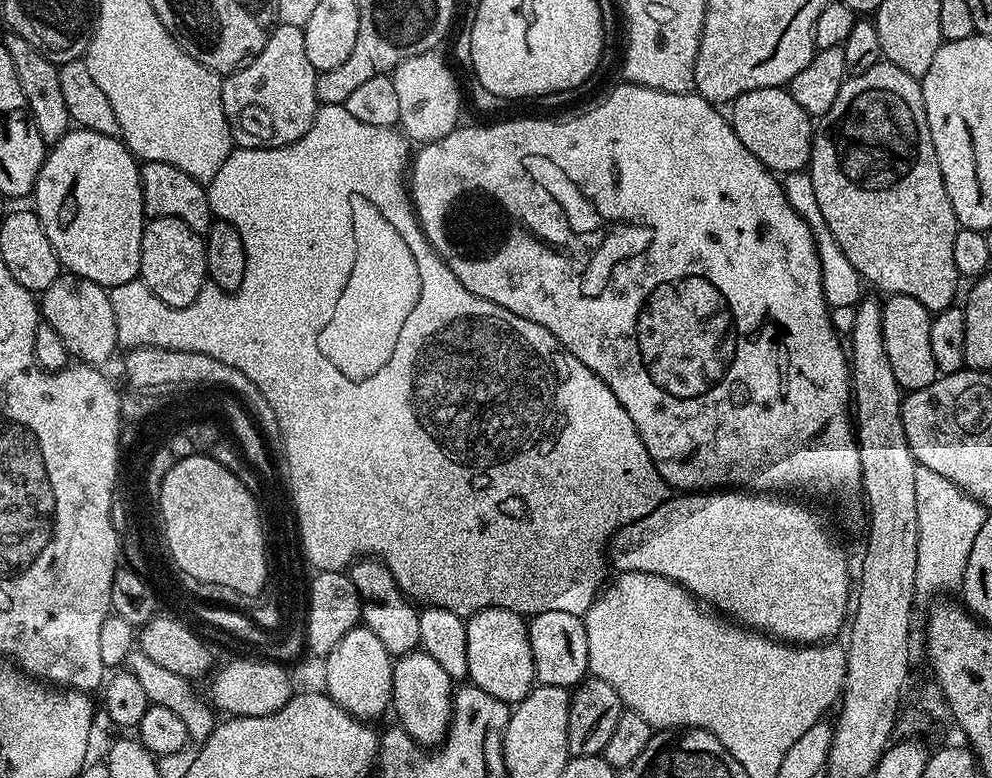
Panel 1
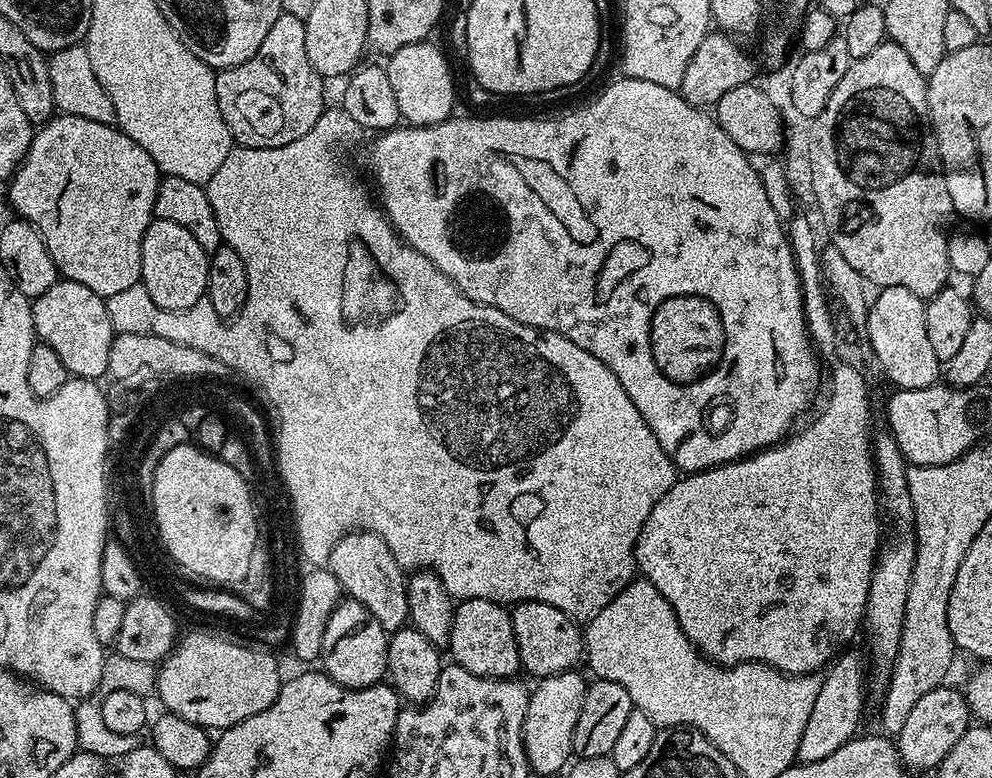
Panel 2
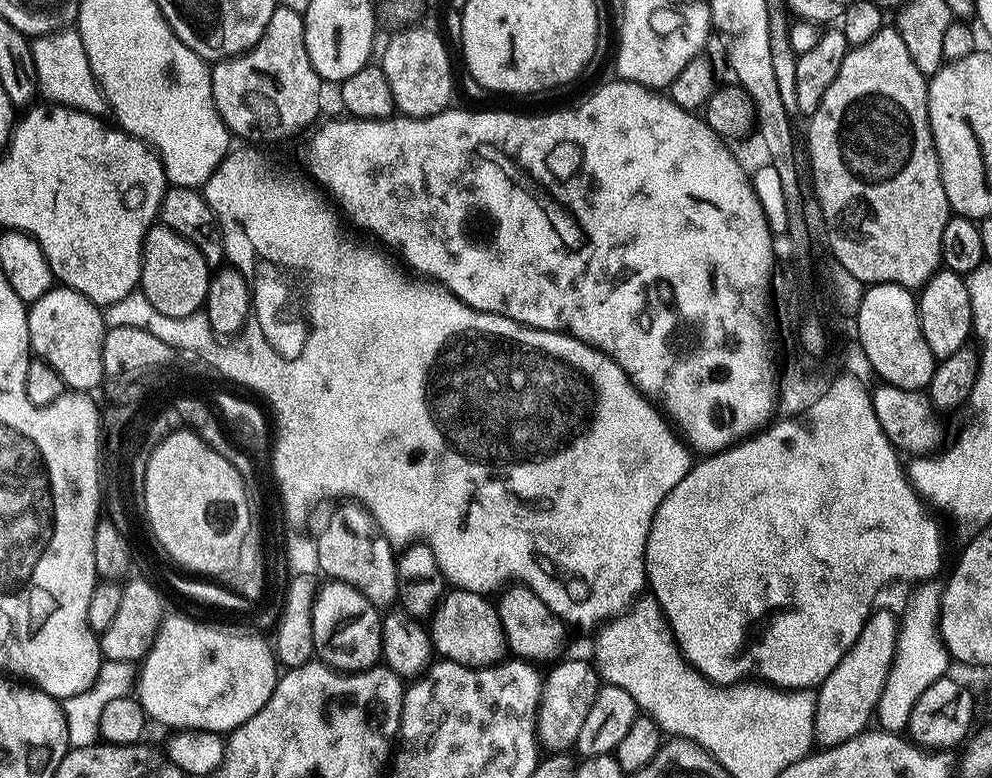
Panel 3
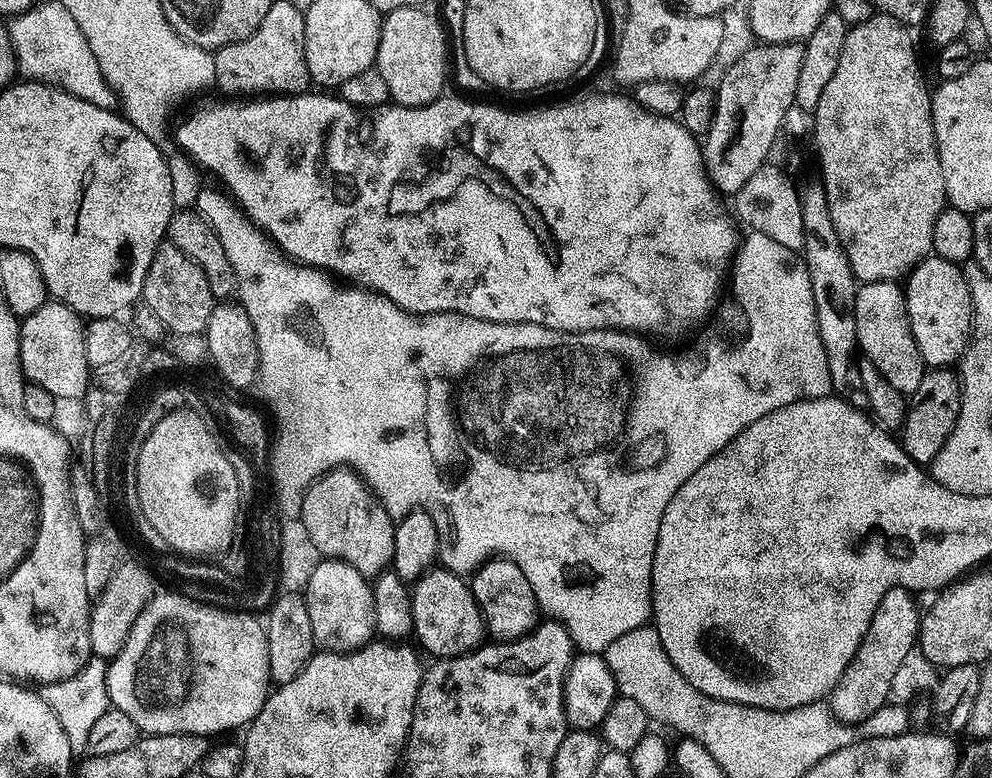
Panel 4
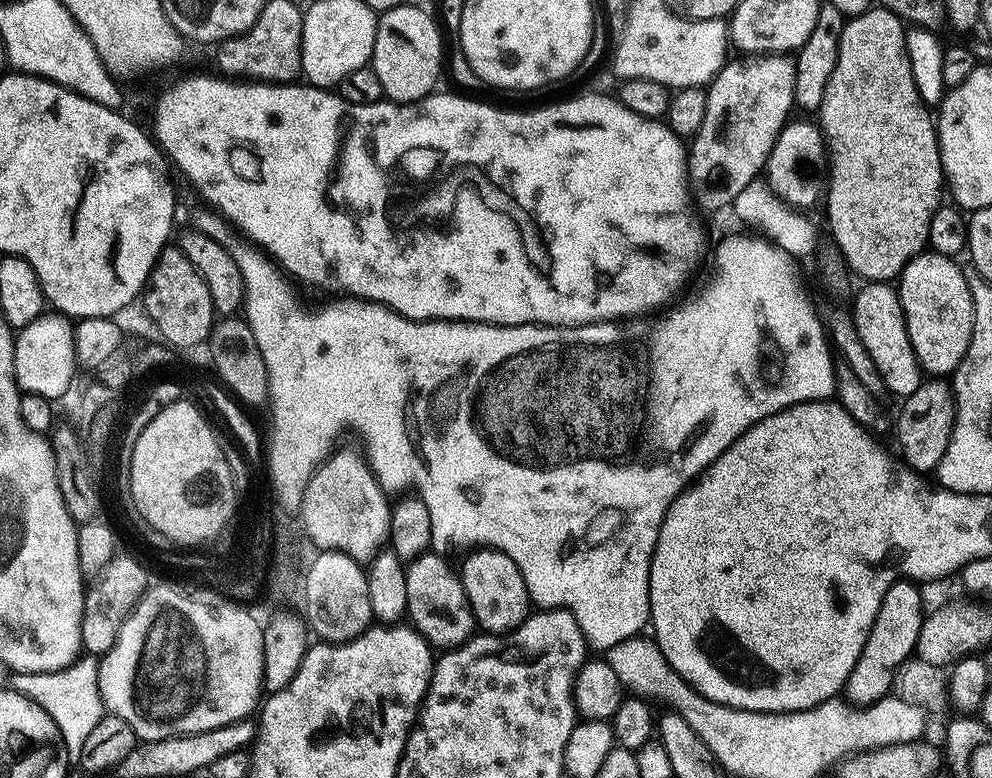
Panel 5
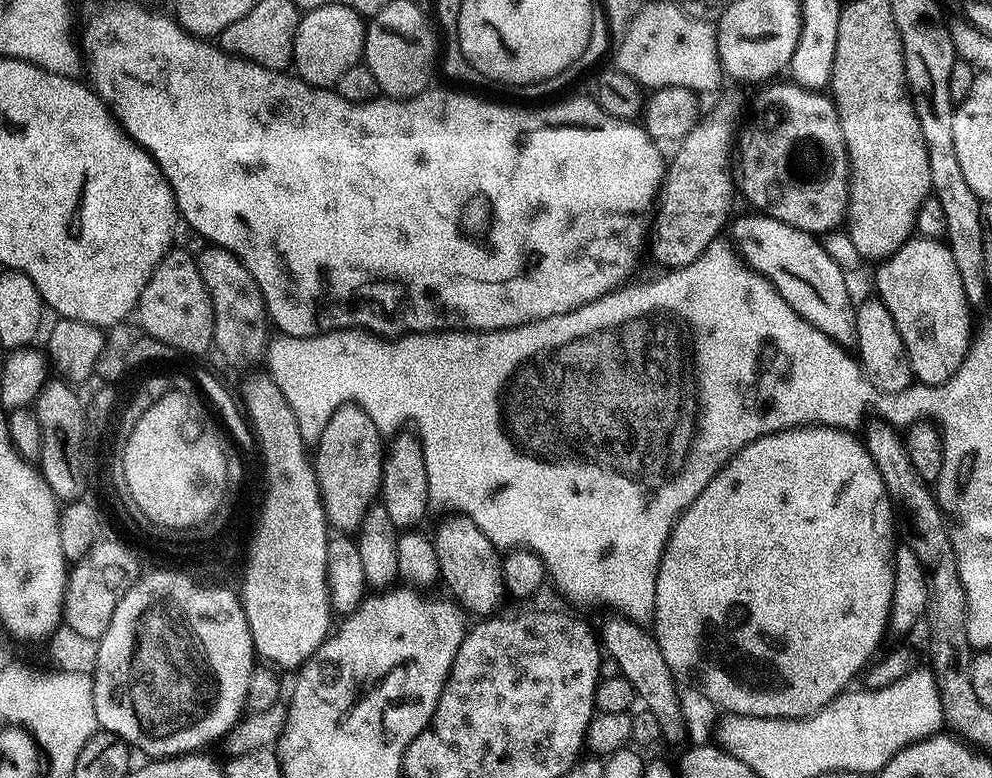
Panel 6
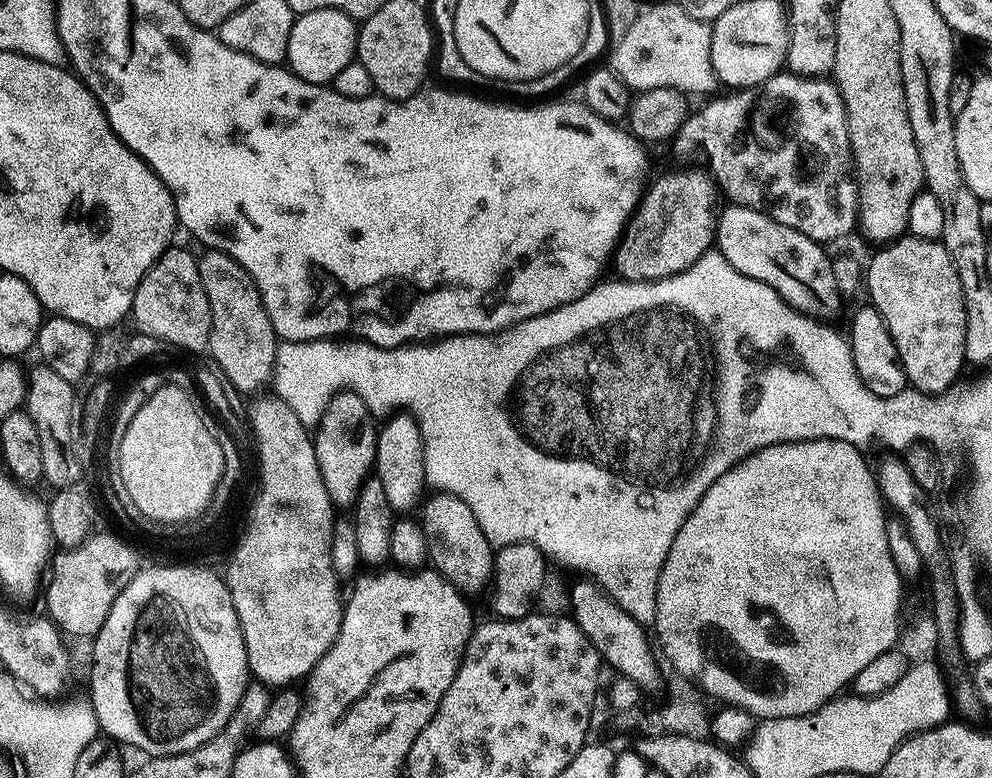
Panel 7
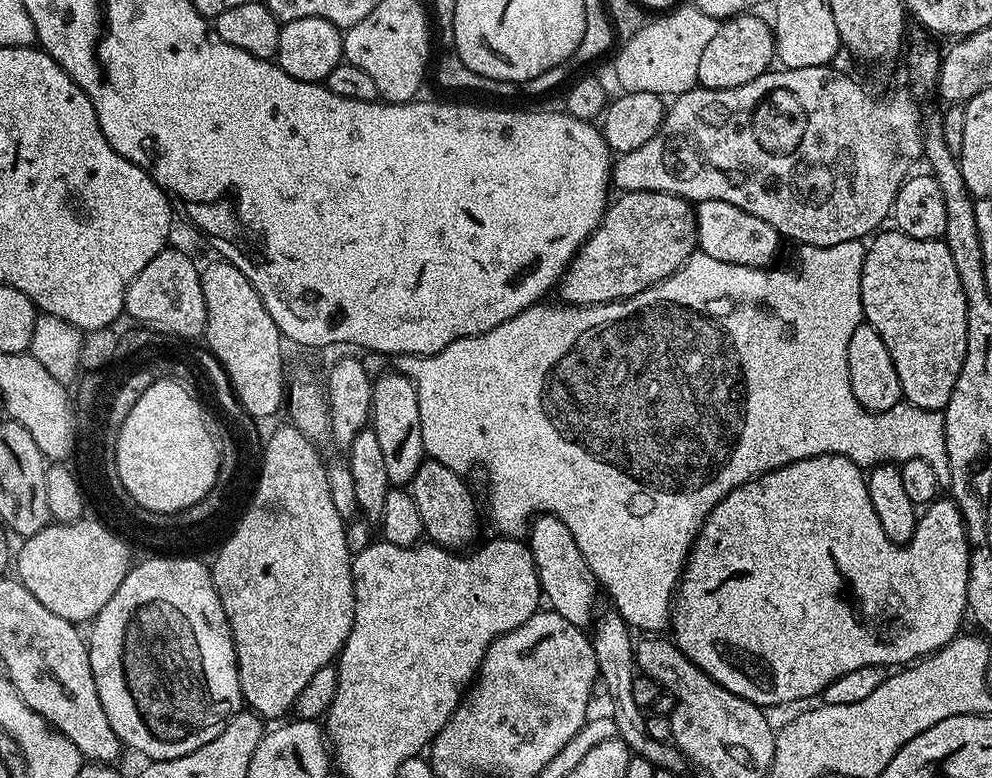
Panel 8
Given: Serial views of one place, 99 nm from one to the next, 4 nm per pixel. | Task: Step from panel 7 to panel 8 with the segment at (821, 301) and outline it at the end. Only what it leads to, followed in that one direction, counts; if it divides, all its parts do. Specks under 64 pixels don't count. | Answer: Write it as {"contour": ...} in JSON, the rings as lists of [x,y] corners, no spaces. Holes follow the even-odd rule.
{"contour":[[[701,200],[695,205],[694,211],[697,249],[710,254],[710,258],[718,258],[718,262],[730,262],[751,268],[768,268],[775,261],[772,259],[780,252],[780,232],[774,230],[774,226],[762,222],[762,218],[754,218],[754,214],[746,214],[746,210],[730,206],[730,202]]]}

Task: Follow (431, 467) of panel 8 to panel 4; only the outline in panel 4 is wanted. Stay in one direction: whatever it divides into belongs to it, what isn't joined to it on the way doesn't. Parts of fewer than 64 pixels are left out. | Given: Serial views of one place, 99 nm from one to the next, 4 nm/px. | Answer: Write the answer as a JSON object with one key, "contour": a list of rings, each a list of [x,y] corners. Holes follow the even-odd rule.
{"contour":[[[493,558],[481,564],[471,577],[470,587],[484,616],[487,635],[493,641],[520,640],[541,623],[542,609],[536,601],[534,586],[530,586],[526,574],[522,574],[522,570],[514,566],[514,562]]]}

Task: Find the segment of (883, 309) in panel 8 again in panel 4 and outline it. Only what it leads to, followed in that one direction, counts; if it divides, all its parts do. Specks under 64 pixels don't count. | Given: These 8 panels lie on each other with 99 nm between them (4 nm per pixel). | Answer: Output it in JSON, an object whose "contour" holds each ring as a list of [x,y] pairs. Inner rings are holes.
{"contour":[[[930,254],[921,264],[917,264],[906,277],[906,287],[904,288],[904,301],[908,307],[908,317],[910,318],[910,330],[914,334],[914,342],[922,354],[925,365],[928,368],[947,368],[955,365],[963,357],[965,348],[972,334],[972,291],[968,288],[968,280],[964,276],[964,268],[954,262],[946,262],[941,256]]]}

